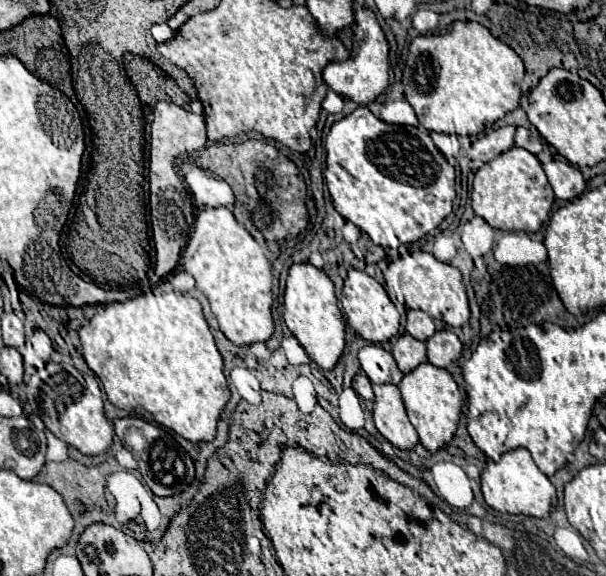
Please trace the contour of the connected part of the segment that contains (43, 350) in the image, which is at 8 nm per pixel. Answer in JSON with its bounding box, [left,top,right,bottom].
[30,331,54,371]

